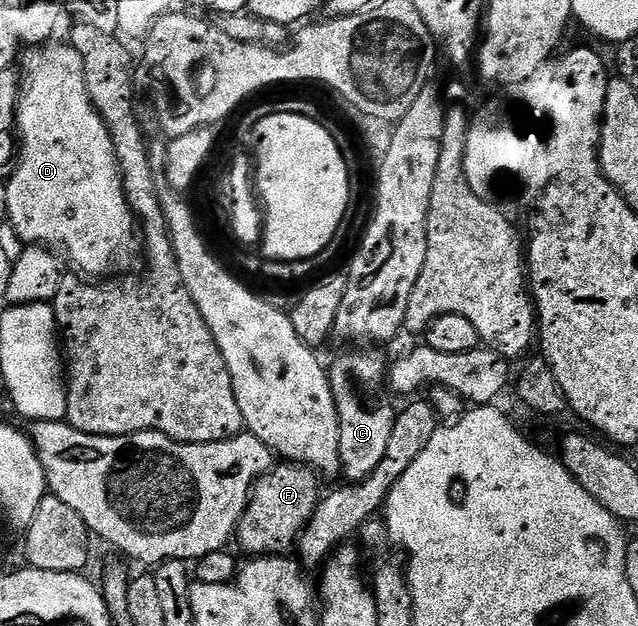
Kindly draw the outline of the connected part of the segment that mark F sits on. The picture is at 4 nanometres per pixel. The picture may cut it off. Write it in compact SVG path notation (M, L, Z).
M282 461L267 475L255 479L250 500L238 522L236 543L250 557L282 557L295 550L302 531L308 525L324 488L318 484L319 472L302 463Z

